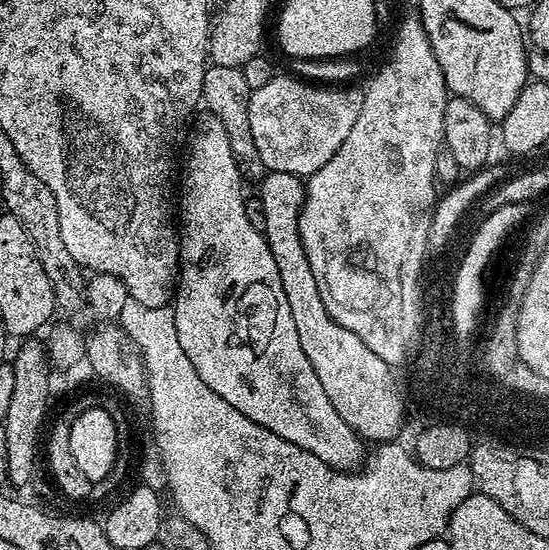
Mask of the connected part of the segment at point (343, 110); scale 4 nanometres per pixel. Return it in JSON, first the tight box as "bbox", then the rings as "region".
{"bbox":[250,74,365,177],"region":[[[276,74],[264,87],[250,92],[251,137],[266,170],[306,177],[329,162],[347,139],[362,110],[365,95],[355,85],[314,86],[288,76]]]}

